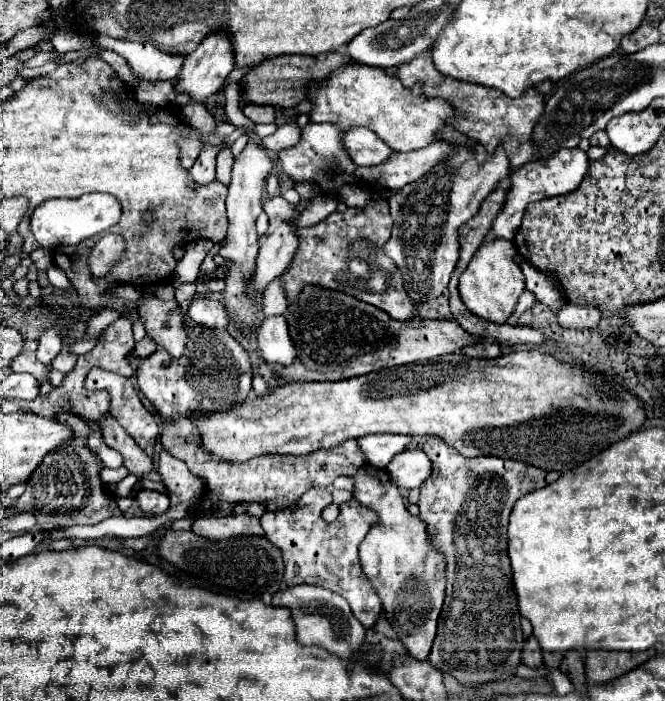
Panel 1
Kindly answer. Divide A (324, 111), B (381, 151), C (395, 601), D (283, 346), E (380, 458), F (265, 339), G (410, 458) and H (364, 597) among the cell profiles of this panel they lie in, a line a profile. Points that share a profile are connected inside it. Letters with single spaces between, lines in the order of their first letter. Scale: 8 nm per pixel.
A
B
C
D F
E
G
H

